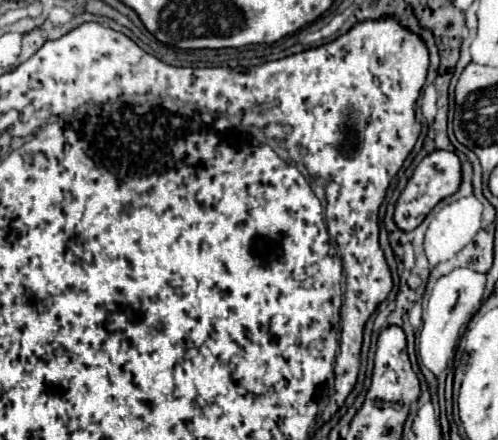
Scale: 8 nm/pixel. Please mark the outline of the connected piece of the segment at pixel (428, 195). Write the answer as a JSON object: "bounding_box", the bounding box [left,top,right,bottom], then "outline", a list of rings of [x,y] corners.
{"bounding_box":[393,150,461,232],"outline":[[[435,150],[433,154],[425,156],[419,166],[415,168],[413,172],[413,178],[407,182],[405,190],[401,192],[397,204],[395,204],[395,214],[393,214],[393,220],[397,224],[397,228],[401,228],[403,232],[411,232],[415,230],[423,220],[425,216],[431,212],[431,208],[441,202],[443,198],[451,196],[457,192],[461,184],[461,162],[459,158],[449,152],[449,150]]]}

